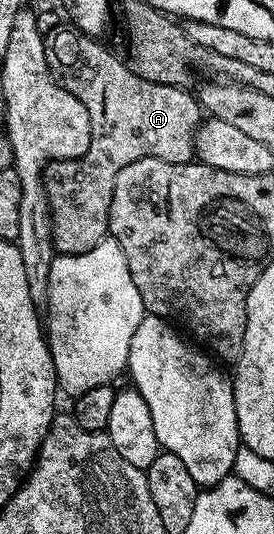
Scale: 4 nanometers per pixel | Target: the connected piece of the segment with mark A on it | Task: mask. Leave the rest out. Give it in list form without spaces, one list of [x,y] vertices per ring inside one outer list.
[[[73,27],[51,29],[45,34],[46,58],[50,73],[64,91],[76,95],[88,111],[92,127],[90,146],[82,157],[67,161],[51,161],[42,173],[44,191],[48,195],[48,207],[52,215],[52,243],[55,254],[80,255],[92,251],[107,240],[110,231],[112,187],[116,187],[116,175],[128,163],[136,163],[145,157],[164,159],[168,163],[190,163],[195,160],[194,136],[204,120],[204,110],[193,92],[176,85],[152,83],[136,75],[125,60],[122,61],[110,49],[105,49],[97,37],[89,37]]]

